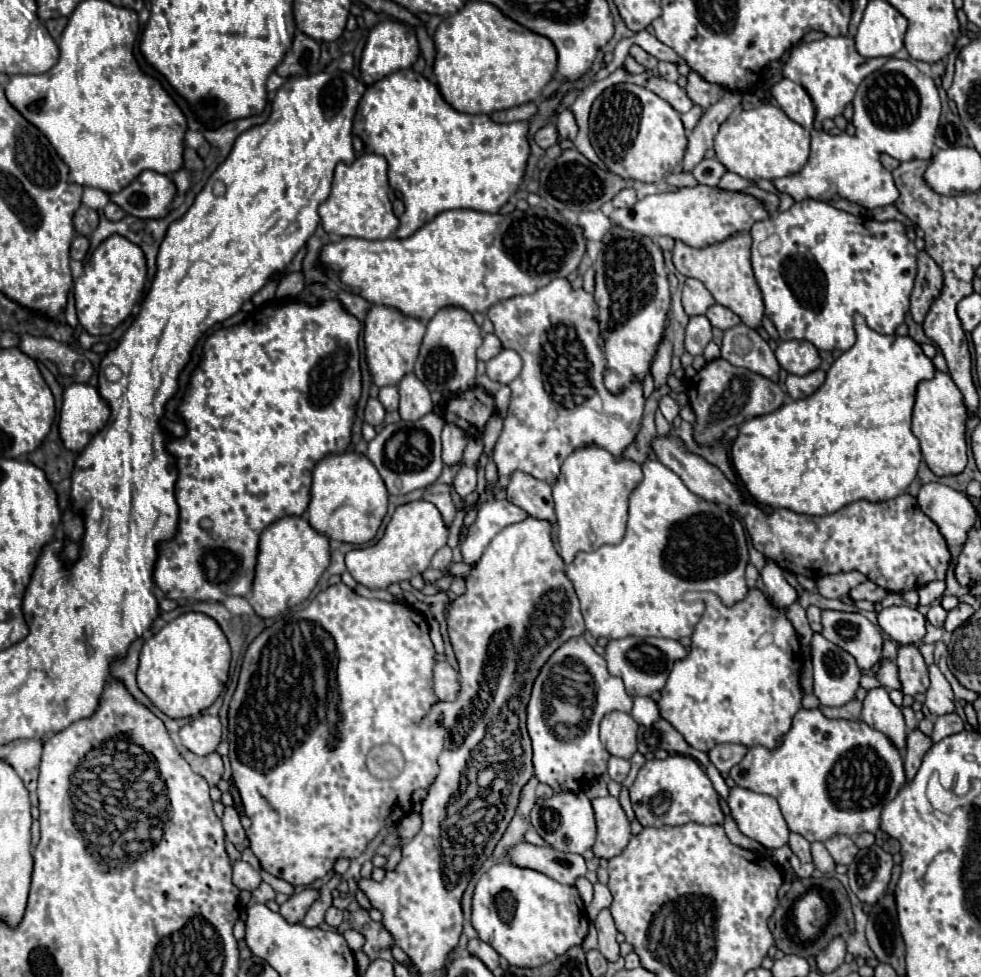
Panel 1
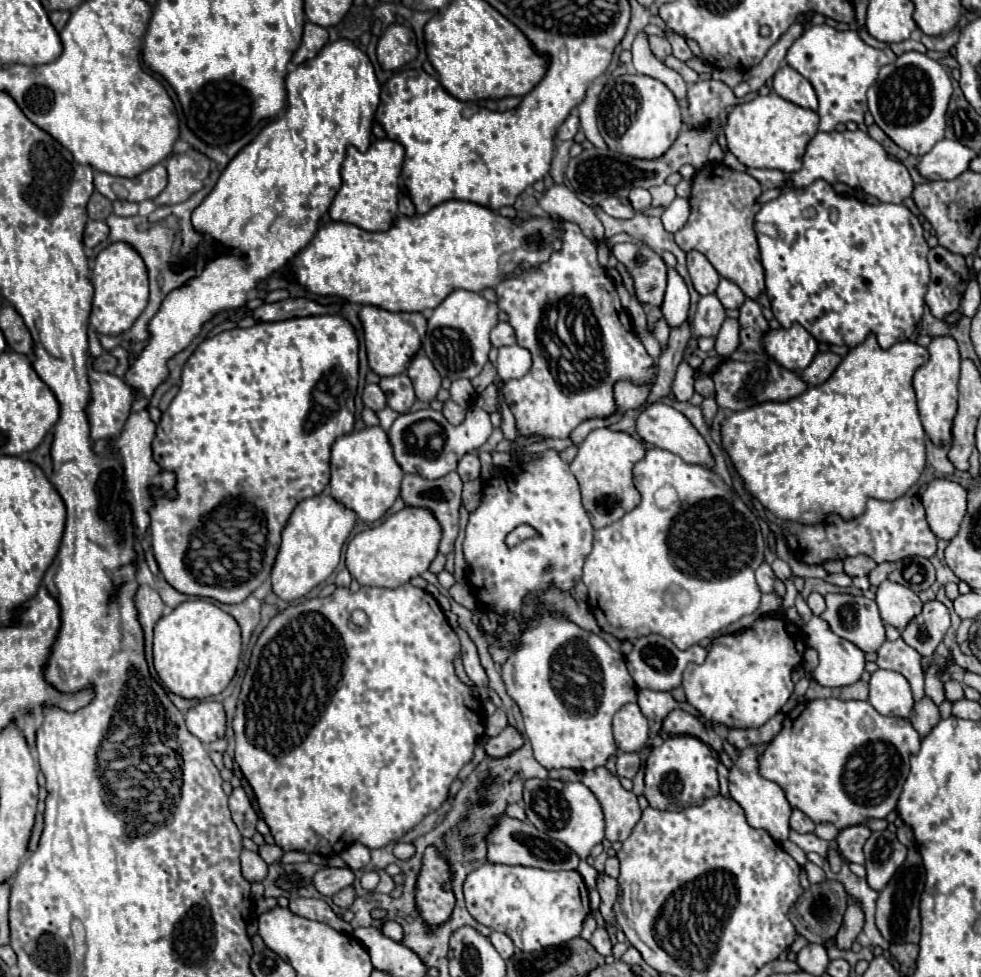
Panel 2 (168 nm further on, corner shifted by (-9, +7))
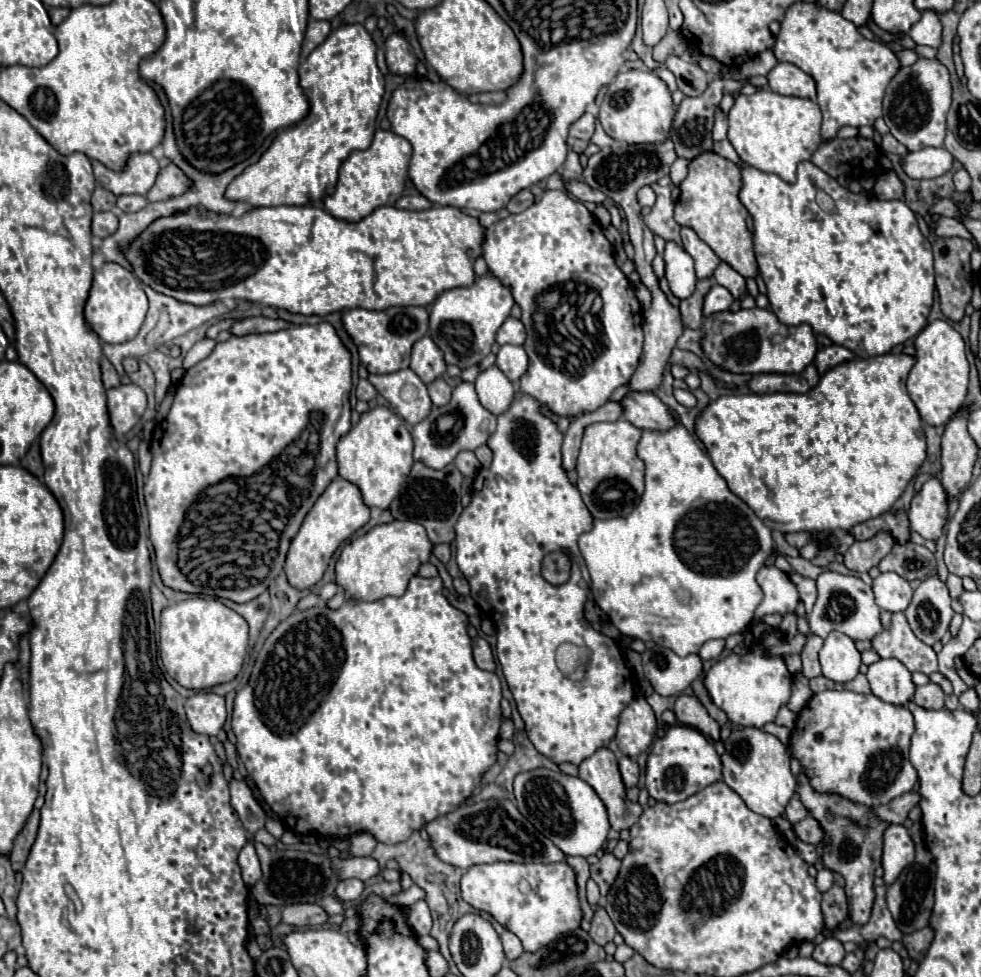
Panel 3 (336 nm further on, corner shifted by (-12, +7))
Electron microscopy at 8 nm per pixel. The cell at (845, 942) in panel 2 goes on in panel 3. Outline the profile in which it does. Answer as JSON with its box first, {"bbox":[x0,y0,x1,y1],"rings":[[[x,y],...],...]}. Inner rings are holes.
{"bbox":[799,772,887,926],"rings":[[[801,772],[799,776],[799,796],[805,808],[819,820],[823,832],[825,832],[825,854],[823,854],[823,864],[829,870],[839,872],[845,878],[845,892],[847,892],[847,902],[849,902],[849,916],[851,922],[857,926],[867,924],[873,908],[873,874],[875,868],[881,864],[881,846],[883,846],[883,830],[887,824],[875,820],[871,816],[871,810],[853,804],[841,796],[831,796],[831,794],[817,794],[811,790],[807,784],[805,774]]]}

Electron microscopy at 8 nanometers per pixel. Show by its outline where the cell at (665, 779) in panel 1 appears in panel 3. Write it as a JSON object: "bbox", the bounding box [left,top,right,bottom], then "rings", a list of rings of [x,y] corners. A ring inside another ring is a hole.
{"bbox":[647,724,721,804],"rings":[[[675,724],[667,730],[663,738],[657,738],[649,750],[647,758],[647,790],[649,796],[657,802],[675,804],[687,798],[687,792],[701,790],[709,784],[721,780],[721,758],[715,752],[715,746],[695,728]]]}

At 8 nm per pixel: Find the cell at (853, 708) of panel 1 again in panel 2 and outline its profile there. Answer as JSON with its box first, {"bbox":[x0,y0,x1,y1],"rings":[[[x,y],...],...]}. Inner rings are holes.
{"bbox":[830,680,868,700],"rings":[[[858,680],[850,686],[840,686],[840,688],[832,688],[830,696],[842,698],[842,700],[868,700],[868,682]]]}

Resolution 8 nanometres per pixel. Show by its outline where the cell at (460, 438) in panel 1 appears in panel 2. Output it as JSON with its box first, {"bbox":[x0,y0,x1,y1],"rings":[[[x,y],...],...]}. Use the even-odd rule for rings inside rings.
{"bbox":[442,400,466,424],"rings":[[[446,400],[446,402],[444,402],[444,406],[442,406],[442,414],[448,418],[448,422],[452,422],[452,424],[460,424],[460,422],[464,420],[466,410],[464,410],[462,406],[458,406],[456,402]]]}

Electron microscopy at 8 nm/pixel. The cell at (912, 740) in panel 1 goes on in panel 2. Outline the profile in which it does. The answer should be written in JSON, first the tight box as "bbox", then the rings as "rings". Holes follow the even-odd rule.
{"bbox":[910,696,940,736],"rings":[[[924,696],[922,700],[918,700],[914,704],[912,714],[910,714],[910,722],[918,730],[920,736],[926,736],[930,732],[930,728],[938,724],[938,720],[940,720],[938,706],[928,696]]]}

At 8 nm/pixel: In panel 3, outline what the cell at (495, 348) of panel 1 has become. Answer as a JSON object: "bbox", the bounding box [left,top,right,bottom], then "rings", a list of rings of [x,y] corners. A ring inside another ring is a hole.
{"bbox":[497,318,525,346],"rings":[[[507,318],[497,332],[497,342],[501,346],[503,344],[523,344],[525,342],[525,328],[523,328],[521,320]]]}

